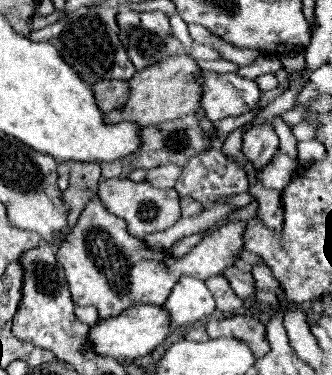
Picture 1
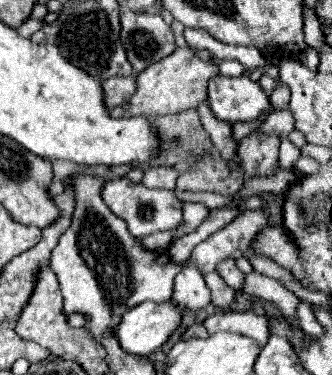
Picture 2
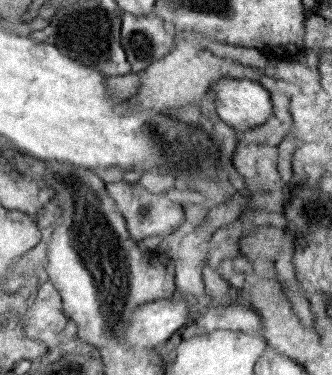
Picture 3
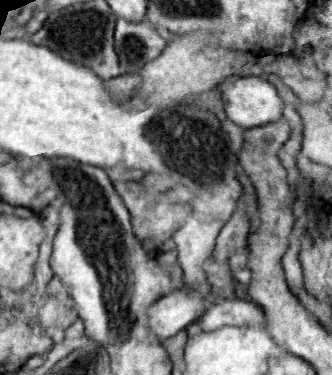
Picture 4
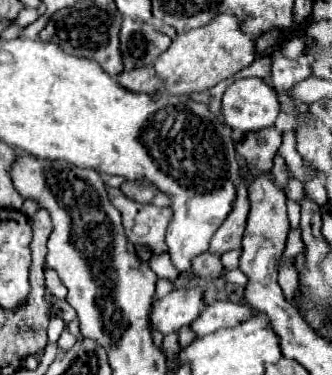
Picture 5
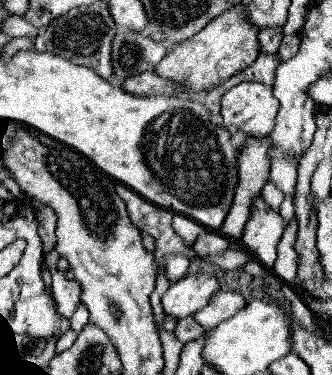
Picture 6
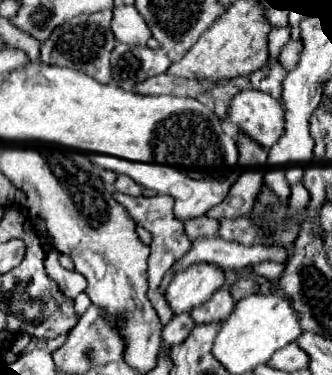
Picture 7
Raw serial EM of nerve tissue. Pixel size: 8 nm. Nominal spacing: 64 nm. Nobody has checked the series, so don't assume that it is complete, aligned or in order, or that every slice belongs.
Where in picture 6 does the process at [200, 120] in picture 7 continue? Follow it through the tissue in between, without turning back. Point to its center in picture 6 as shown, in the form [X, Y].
[163, 154]

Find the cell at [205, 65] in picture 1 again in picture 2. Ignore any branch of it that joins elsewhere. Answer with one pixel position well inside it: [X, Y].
[228, 69]

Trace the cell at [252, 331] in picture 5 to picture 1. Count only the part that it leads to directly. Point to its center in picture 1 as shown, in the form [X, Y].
[190, 372]

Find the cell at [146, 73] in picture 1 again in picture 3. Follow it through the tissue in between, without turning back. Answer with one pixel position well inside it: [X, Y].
[182, 77]

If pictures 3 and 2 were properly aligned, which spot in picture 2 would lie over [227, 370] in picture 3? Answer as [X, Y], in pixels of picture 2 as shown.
[227, 370]

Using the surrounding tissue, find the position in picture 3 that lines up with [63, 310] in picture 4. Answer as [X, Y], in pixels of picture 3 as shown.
[57, 313]

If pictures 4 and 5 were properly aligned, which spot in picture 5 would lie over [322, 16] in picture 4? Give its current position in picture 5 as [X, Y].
[328, 13]

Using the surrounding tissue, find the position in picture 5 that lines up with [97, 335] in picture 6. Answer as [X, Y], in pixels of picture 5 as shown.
[94, 341]

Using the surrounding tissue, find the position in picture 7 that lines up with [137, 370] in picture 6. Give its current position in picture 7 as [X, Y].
[135, 368]

